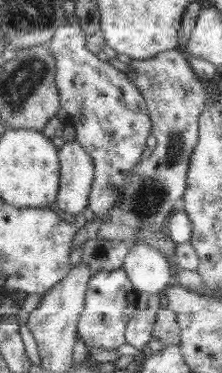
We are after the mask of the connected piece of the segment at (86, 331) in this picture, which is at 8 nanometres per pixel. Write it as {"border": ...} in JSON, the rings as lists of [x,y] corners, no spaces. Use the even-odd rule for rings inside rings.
{"border":[[[124,268],[99,271],[91,276],[86,291],[85,309],[78,323],[78,335],[89,351],[94,347],[114,349],[126,343],[127,326],[138,310],[137,294],[138,291]]]}

